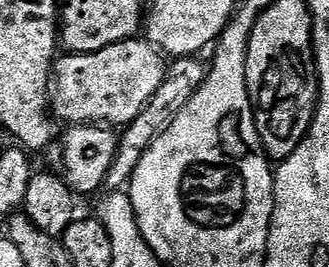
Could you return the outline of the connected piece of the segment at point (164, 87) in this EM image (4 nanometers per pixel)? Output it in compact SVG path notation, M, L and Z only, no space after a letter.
M201 56L172 59L168 63L163 84L159 84L155 96L151 96L143 112L139 112L139 116L135 116L135 120L131 120L129 125L120 131L117 155L111 164L111 172L107 172L105 177L105 186L110 191L117 192L128 187L135 168L139 168L139 160L143 160L147 148L151 148L156 138L163 136L163 132L167 132L167 128L175 124L175 116L179 116L179 112L187 108L191 96L195 96L195 92L203 84L207 73L207 62L206 59L205 62L203 59L204 57Z

